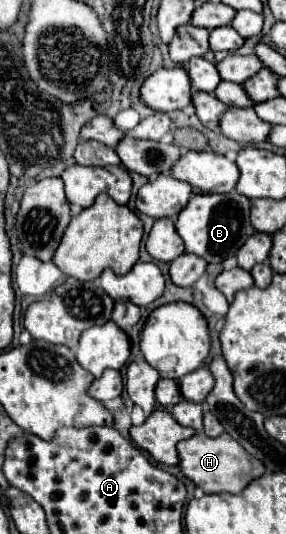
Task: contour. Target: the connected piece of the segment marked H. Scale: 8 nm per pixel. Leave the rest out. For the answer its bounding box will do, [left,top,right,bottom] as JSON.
[177,432,265,494]

